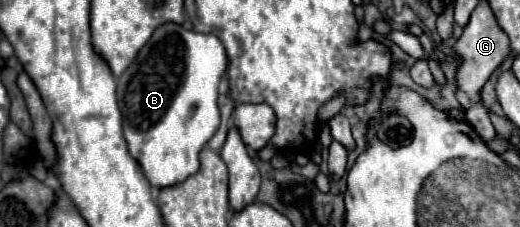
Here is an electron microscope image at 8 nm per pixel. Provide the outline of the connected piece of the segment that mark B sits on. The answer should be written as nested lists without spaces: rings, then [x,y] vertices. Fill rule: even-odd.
[[[166,22],[154,30],[136,60],[118,78],[124,138],[152,186],[178,184],[198,170],[198,154],[220,126],[218,86],[226,66],[226,50],[218,36]]]

